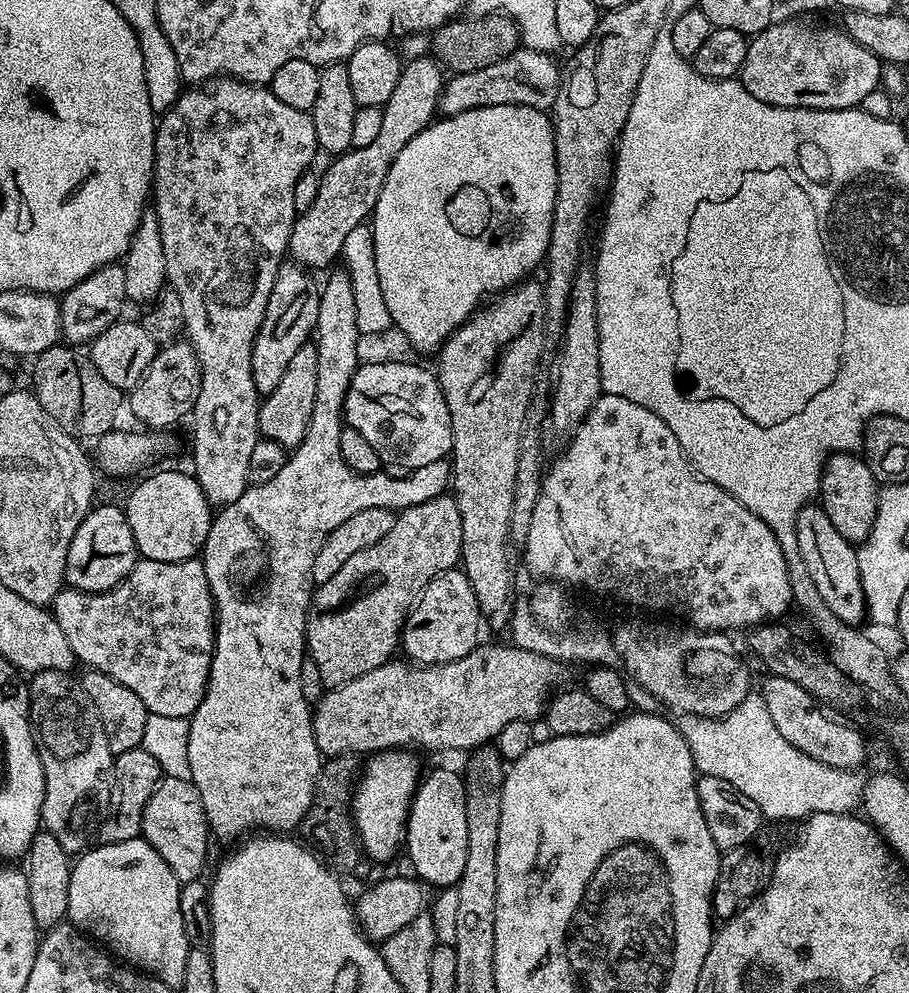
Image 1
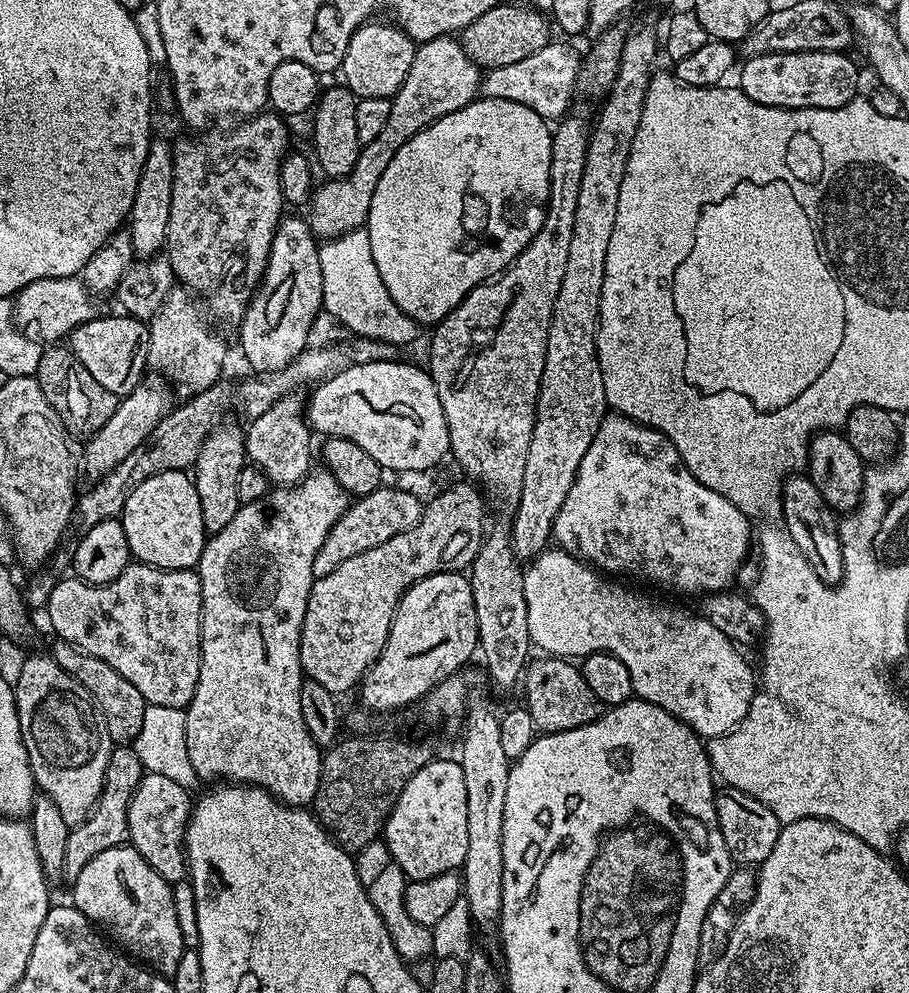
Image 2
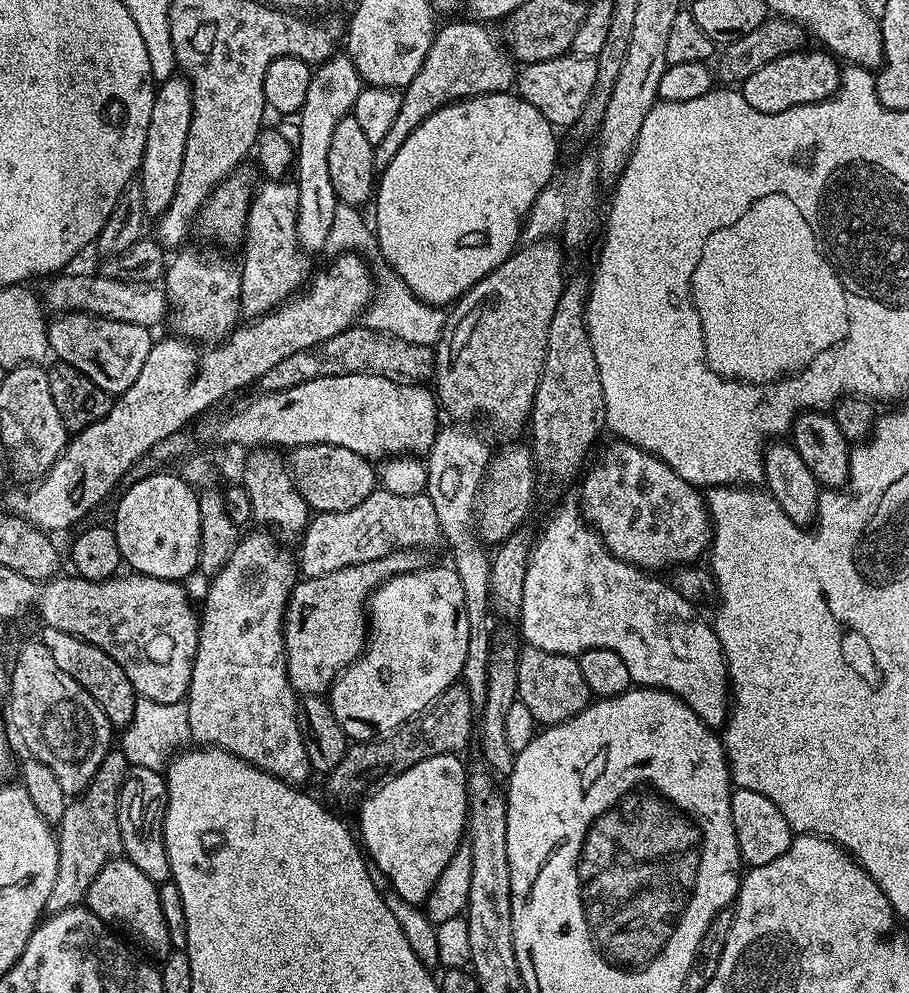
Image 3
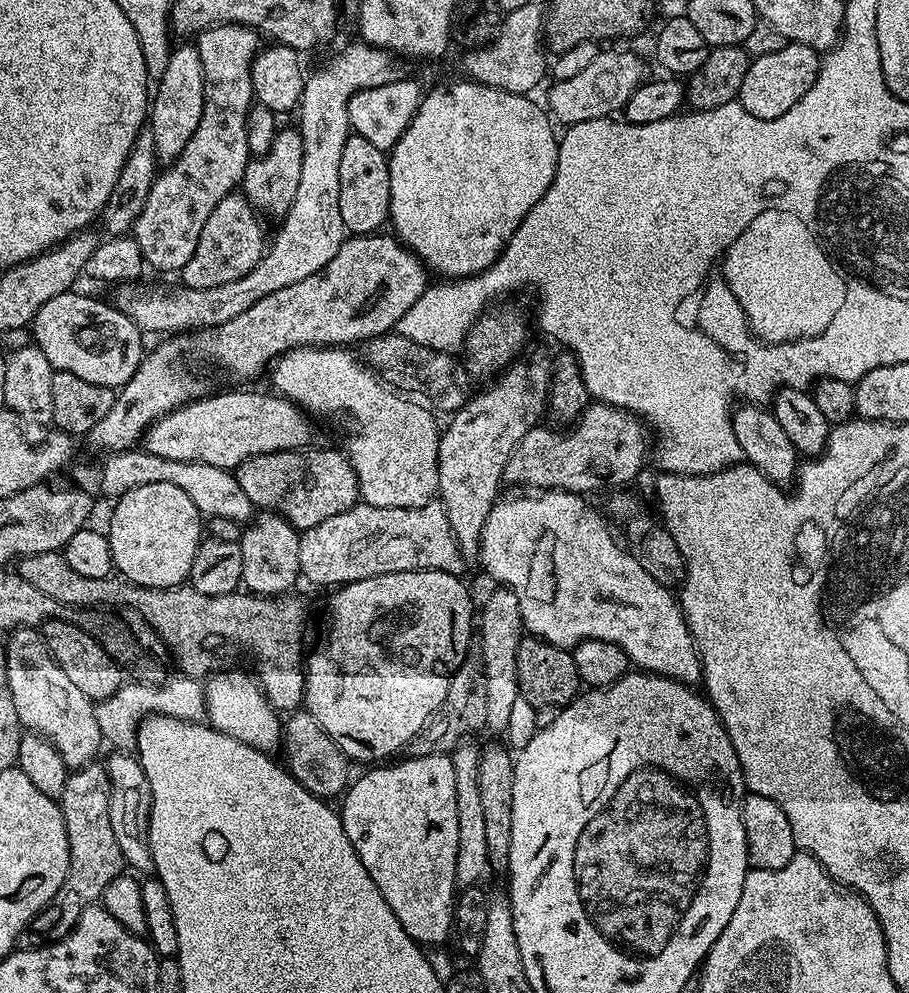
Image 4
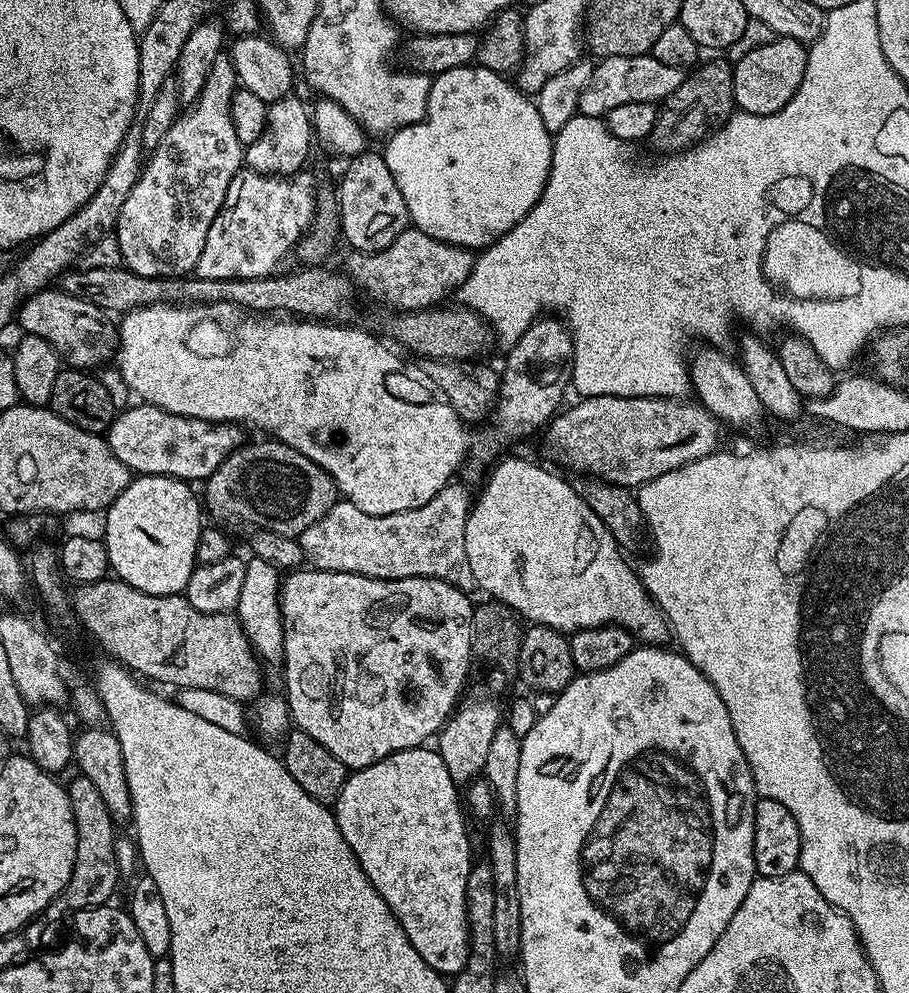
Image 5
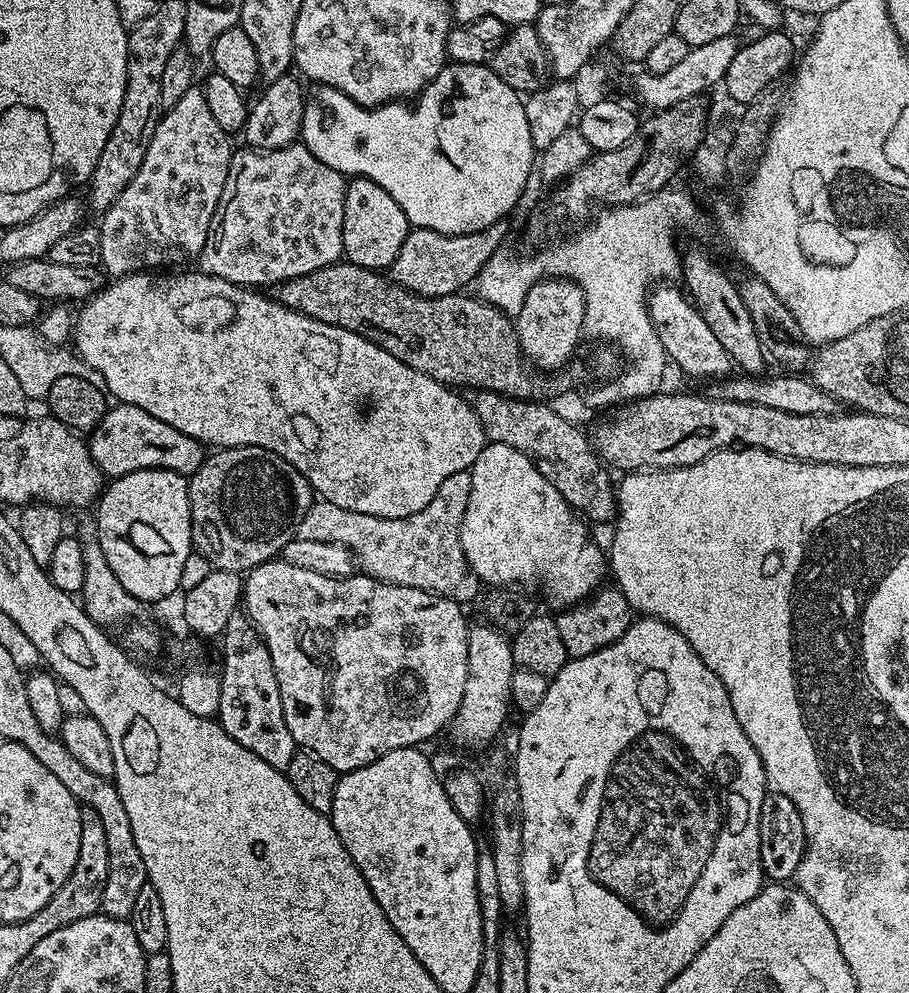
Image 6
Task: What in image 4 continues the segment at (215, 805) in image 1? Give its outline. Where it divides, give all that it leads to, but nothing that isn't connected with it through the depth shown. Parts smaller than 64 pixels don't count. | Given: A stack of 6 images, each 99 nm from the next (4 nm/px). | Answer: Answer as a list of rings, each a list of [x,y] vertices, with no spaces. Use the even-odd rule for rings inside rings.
[[[232,671],[217,672],[207,677],[206,683],[203,685],[207,723],[211,727],[217,728],[222,734],[226,734],[246,746],[257,748],[260,752],[275,753],[275,748],[279,749],[282,744],[282,720],[278,715],[277,709],[273,708],[271,702],[264,697],[264,693],[255,675],[249,674],[247,676],[244,672]]]

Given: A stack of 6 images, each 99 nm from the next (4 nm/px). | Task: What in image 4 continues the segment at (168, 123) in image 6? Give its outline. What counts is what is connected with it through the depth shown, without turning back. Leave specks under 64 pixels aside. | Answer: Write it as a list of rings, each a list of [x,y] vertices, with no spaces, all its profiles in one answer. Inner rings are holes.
[[[216,24],[213,28],[206,28],[199,33],[194,40],[198,54],[202,58],[202,74],[204,75],[204,105],[202,106],[202,122],[198,122],[197,130],[194,130],[194,136],[190,138],[190,142],[186,144],[186,149],[174,160],[171,165],[165,167],[156,177],[155,182],[151,186],[150,196],[146,200],[146,206],[143,207],[142,214],[136,219],[132,235],[135,237],[139,248],[142,250],[145,263],[164,272],[178,272],[184,268],[186,262],[190,260],[194,249],[198,244],[198,238],[201,237],[202,227],[206,224],[206,219],[210,218],[210,213],[214,207],[222,200],[222,198],[231,195],[235,188],[243,181],[245,167],[251,159],[249,143],[246,142],[246,134],[248,133],[248,112],[252,109],[254,97],[252,94],[252,59],[256,57],[256,53],[262,47],[262,37],[260,33],[255,32],[253,28],[247,28],[241,24]]]

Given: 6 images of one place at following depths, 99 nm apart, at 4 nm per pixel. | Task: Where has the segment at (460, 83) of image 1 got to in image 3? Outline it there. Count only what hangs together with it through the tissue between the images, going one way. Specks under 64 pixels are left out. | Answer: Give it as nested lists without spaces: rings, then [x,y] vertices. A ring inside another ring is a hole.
[[[571,54],[525,64],[517,71],[514,92],[526,102],[530,102],[530,106],[534,106],[534,110],[538,110],[538,114],[542,114],[542,118],[546,118],[546,122],[550,122],[553,128],[568,130],[582,114],[583,107],[590,98],[595,70],[595,59]]]

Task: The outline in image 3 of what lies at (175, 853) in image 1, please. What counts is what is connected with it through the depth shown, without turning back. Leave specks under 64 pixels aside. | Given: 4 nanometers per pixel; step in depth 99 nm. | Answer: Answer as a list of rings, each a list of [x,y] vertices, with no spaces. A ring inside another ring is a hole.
[[[144,766],[129,767],[122,782],[118,802],[118,826],[122,834],[123,855],[158,886],[172,879],[170,858],[166,858],[164,841],[164,815],[167,805],[167,779],[154,769],[146,769]]]

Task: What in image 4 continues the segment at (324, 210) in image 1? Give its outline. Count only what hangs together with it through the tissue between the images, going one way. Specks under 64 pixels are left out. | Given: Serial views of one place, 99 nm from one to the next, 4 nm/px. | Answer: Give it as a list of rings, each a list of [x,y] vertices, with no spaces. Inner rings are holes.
[[[530,2],[503,17],[500,30],[487,42],[465,51],[464,72],[467,79],[486,86],[494,86],[510,94],[528,96],[546,76],[550,64],[546,57],[544,38],[545,5]]]

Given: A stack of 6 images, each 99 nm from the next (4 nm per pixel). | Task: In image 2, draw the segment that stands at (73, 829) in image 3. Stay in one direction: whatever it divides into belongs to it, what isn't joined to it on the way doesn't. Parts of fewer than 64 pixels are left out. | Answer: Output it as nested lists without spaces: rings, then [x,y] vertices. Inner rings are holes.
[[[132,746],[113,747],[110,762],[106,762],[106,778],[98,802],[92,807],[92,813],[82,823],[75,825],[66,838],[66,862],[63,875],[68,876],[69,881],[76,881],[78,874],[82,874],[82,866],[86,866],[90,858],[102,854],[102,850],[118,848],[129,843],[128,807],[134,790],[144,774],[145,768]]]

